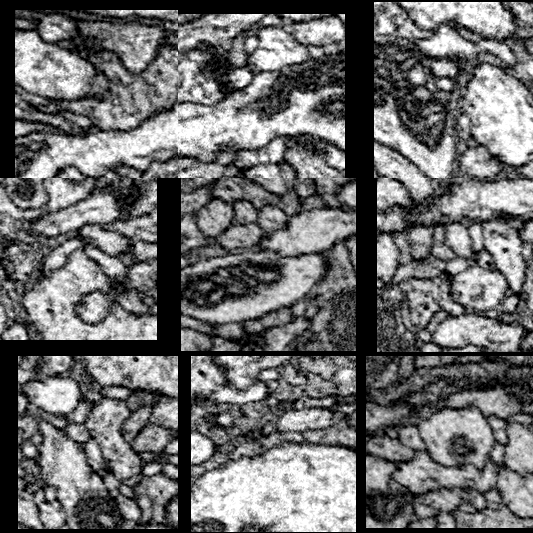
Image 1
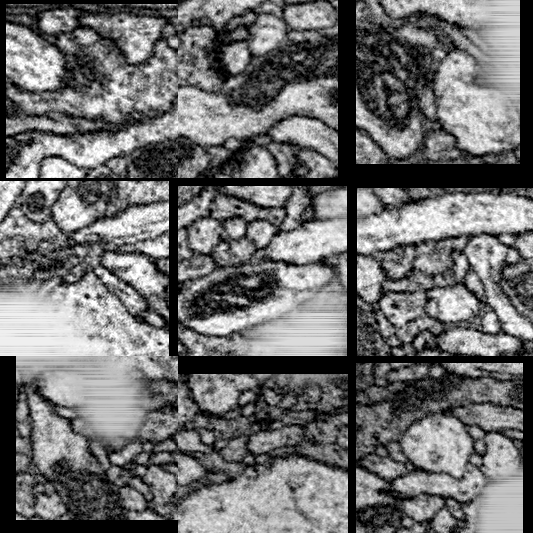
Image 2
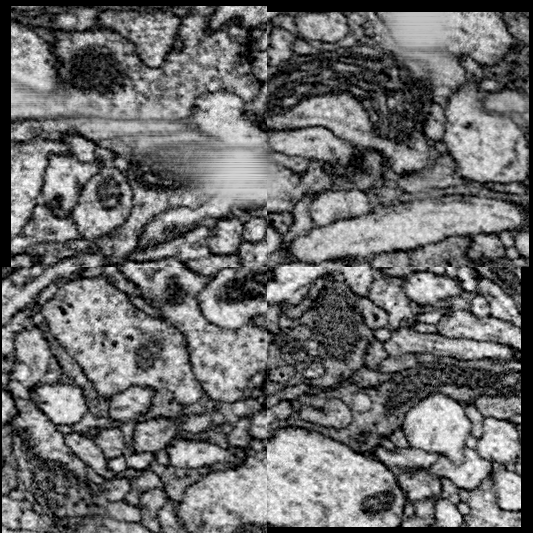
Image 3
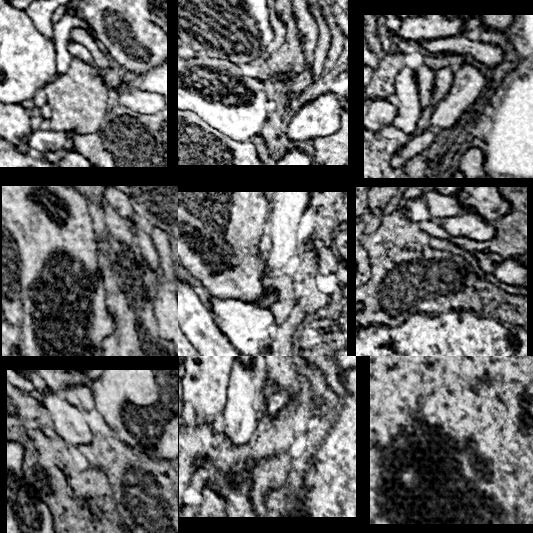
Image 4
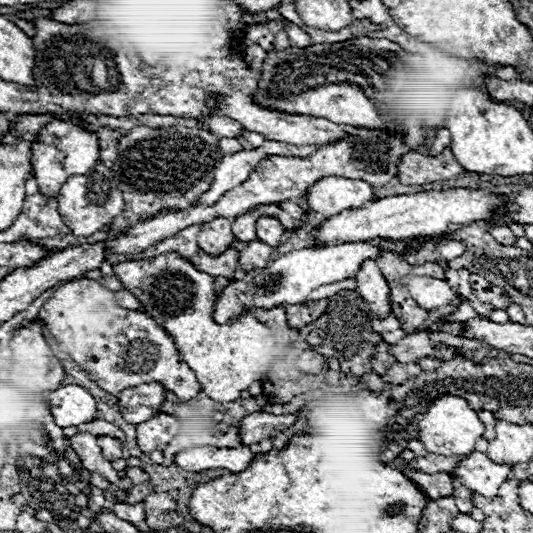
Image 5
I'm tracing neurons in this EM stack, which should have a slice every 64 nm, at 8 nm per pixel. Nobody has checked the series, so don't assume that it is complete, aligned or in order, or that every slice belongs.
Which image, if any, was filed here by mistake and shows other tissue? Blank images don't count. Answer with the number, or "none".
4

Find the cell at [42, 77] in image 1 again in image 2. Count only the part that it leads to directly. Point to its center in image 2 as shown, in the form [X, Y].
[14, 51]

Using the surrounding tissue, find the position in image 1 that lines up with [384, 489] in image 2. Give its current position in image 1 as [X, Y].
[405, 477]

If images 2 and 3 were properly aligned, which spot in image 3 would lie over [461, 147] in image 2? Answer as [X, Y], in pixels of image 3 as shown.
[470, 172]

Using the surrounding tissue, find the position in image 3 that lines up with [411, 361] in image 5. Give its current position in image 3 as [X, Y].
[399, 355]

